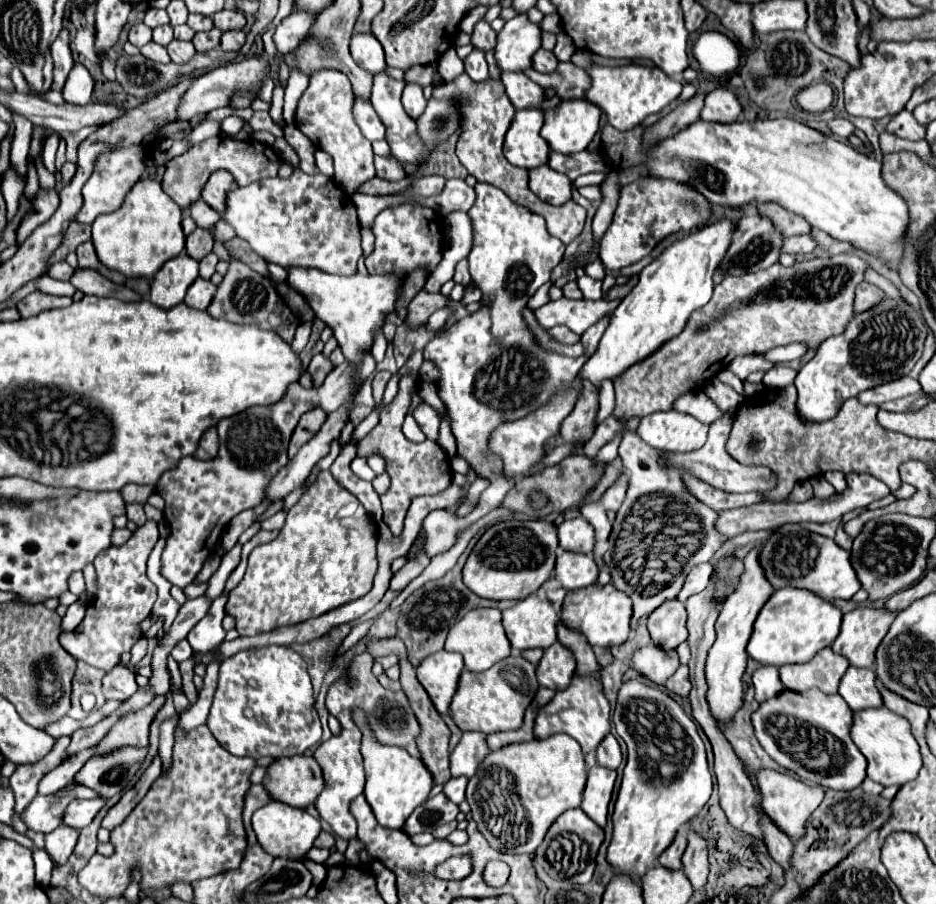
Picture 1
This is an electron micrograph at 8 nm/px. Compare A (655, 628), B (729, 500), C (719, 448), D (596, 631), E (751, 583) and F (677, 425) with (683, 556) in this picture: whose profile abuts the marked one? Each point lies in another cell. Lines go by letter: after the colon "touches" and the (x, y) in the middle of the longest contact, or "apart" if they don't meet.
A: touches (662, 604)
B: touches (696, 496)
C: touches (670, 463)
D: touches (627, 596)
E: apart
F: touches (647, 442)

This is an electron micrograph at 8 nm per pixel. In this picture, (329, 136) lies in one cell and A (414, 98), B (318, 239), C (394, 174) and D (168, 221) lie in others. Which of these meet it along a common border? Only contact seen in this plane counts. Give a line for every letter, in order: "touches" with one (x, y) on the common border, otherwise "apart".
A: apart
B: touches (340, 188)
C: touches (374, 165)
D: apart

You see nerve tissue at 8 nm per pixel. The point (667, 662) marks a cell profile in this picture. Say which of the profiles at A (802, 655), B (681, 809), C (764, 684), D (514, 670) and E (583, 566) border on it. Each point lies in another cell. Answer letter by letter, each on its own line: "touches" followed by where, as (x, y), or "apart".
A: apart
B: touches (650, 683)
C: apart
D: apart
E: apart

